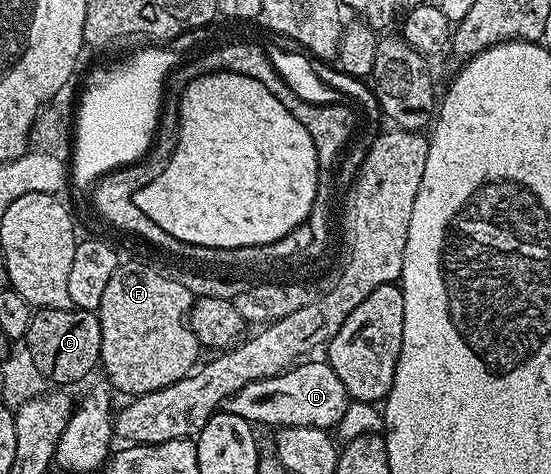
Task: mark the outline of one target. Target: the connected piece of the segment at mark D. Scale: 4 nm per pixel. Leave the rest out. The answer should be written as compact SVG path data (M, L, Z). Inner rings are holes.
M322 358L310 361L299 361L282 375L274 375L256 383L245 385L229 397L225 410L237 417L245 417L253 425L264 423L267 427L282 429L285 427L316 427L322 431L338 428L341 417L345 417L345 409L349 396L341 377L333 373L331 364Z

